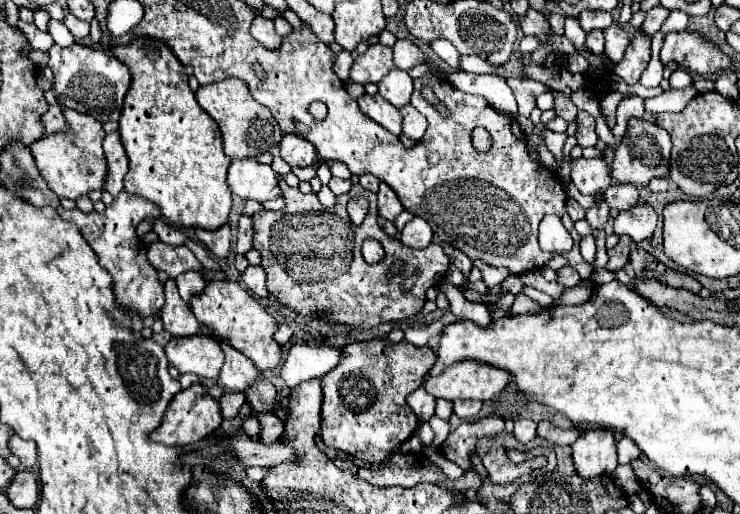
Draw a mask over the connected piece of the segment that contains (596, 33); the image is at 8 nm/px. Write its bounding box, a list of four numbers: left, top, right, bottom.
[586,30,604,54]

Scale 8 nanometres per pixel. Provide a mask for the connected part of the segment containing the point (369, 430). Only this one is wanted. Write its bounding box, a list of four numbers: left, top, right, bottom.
[320,338,436,464]

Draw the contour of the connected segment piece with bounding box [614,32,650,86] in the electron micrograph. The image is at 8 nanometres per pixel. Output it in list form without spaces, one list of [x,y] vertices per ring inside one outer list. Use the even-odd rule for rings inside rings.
[[[638,32],[632,38],[632,42],[630,42],[630,46],[628,46],[622,62],[618,62],[614,66],[614,72],[626,84],[632,86],[632,84],[636,84],[640,80],[640,74],[648,66],[648,60],[650,60],[650,38],[646,34],[642,34],[642,32]]]

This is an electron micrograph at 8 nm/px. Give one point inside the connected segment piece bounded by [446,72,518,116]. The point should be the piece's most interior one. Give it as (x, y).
(494, 88)

